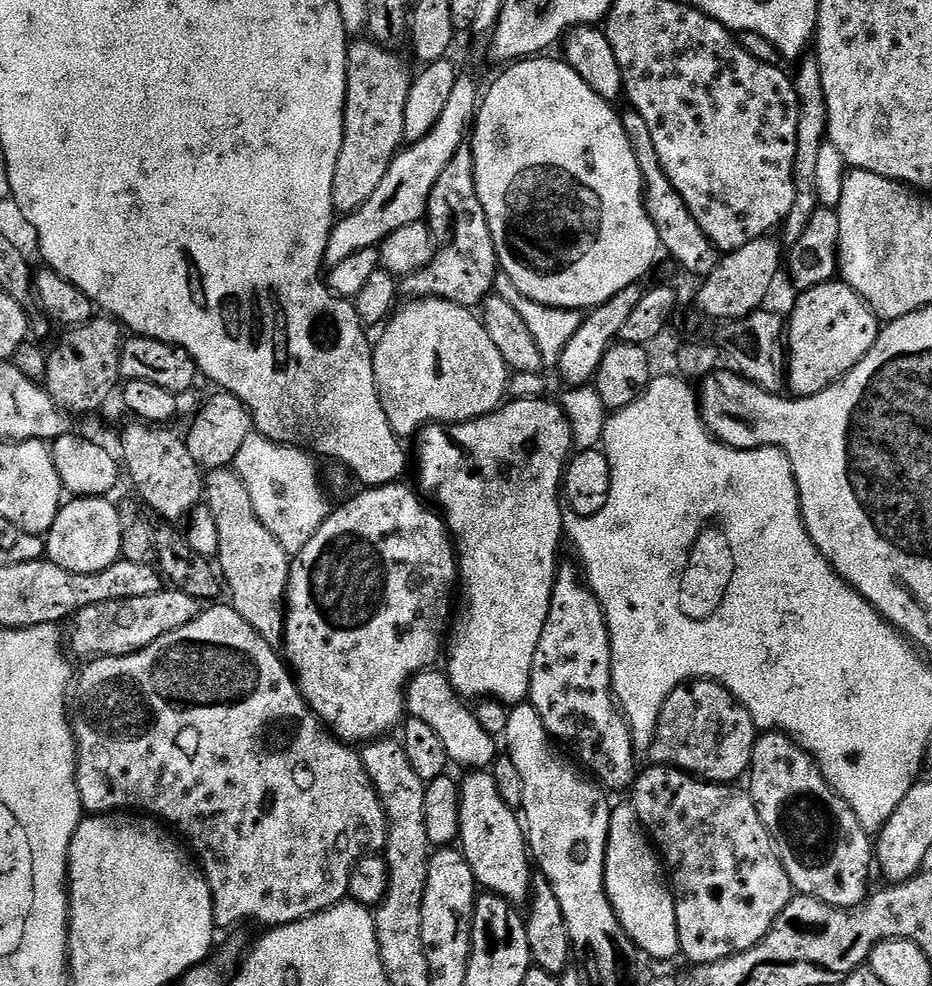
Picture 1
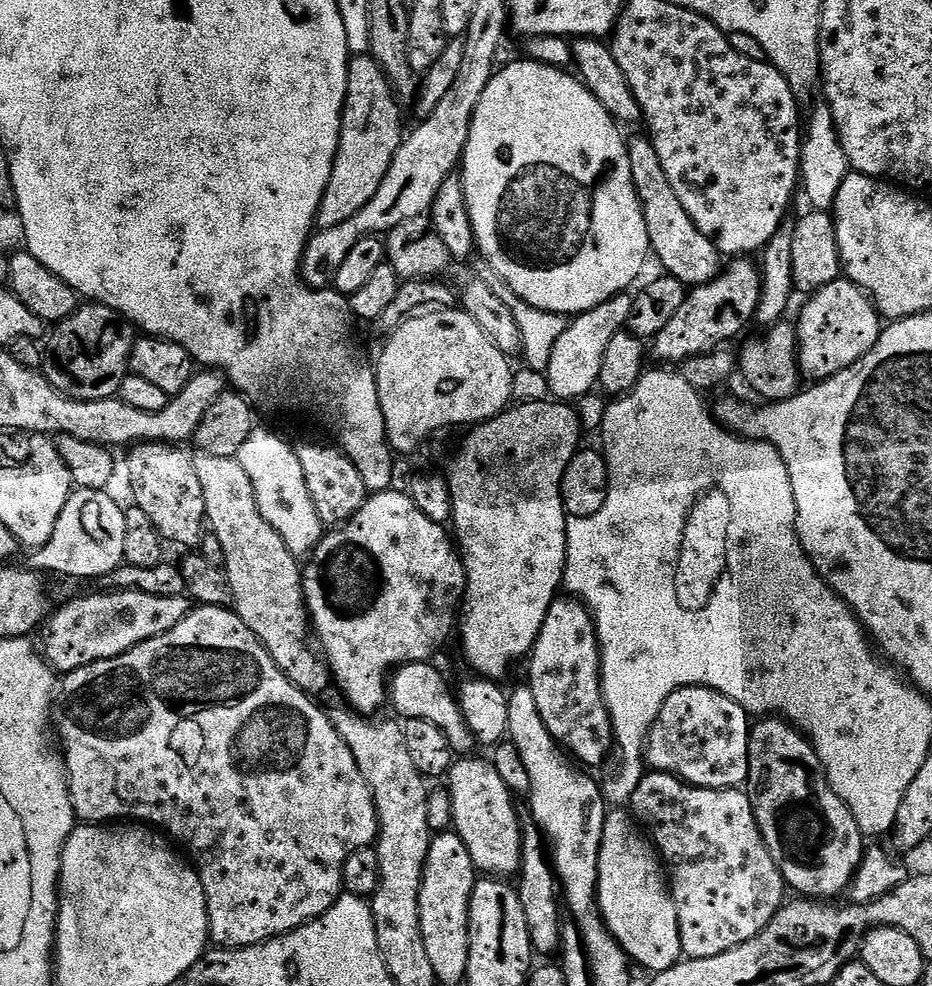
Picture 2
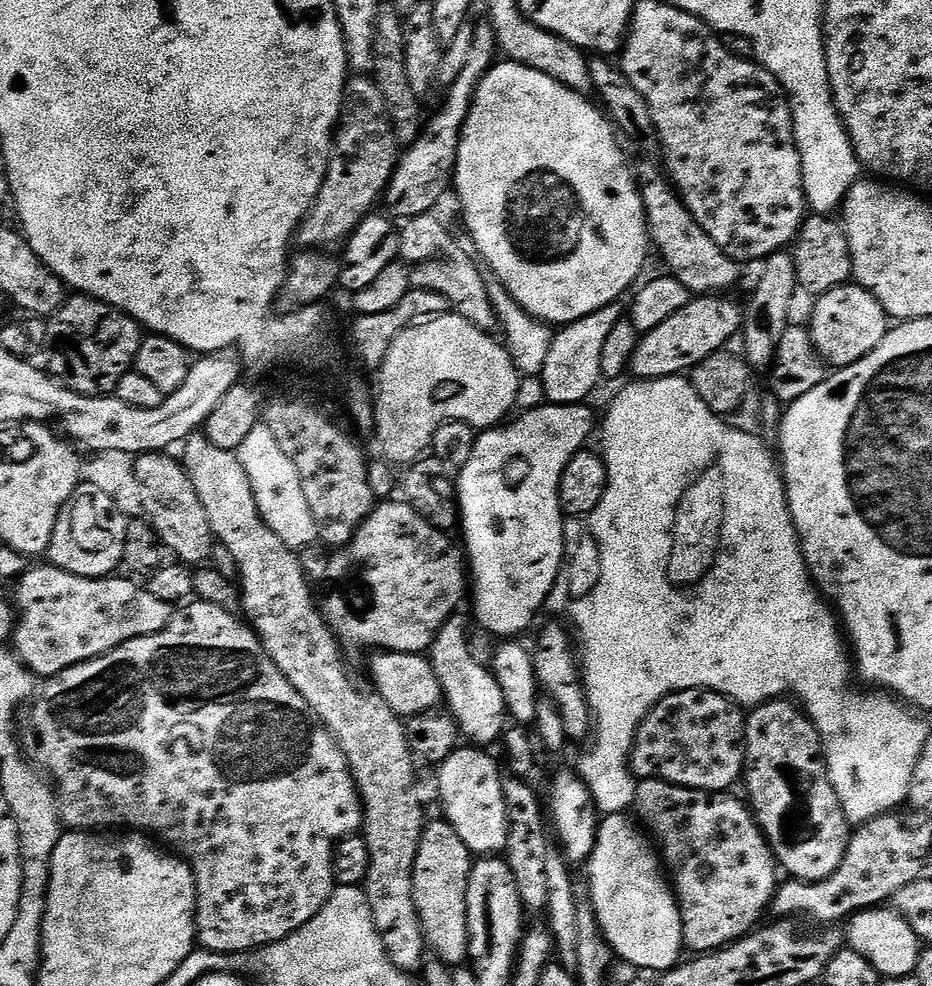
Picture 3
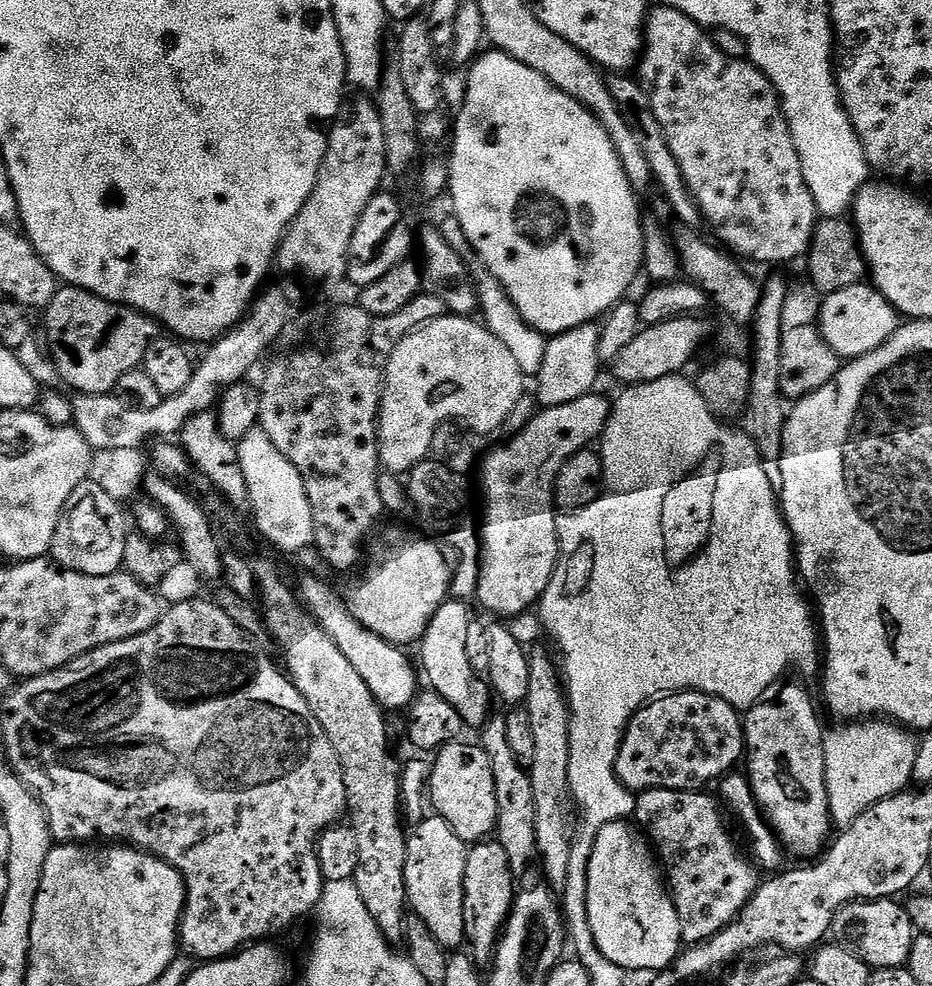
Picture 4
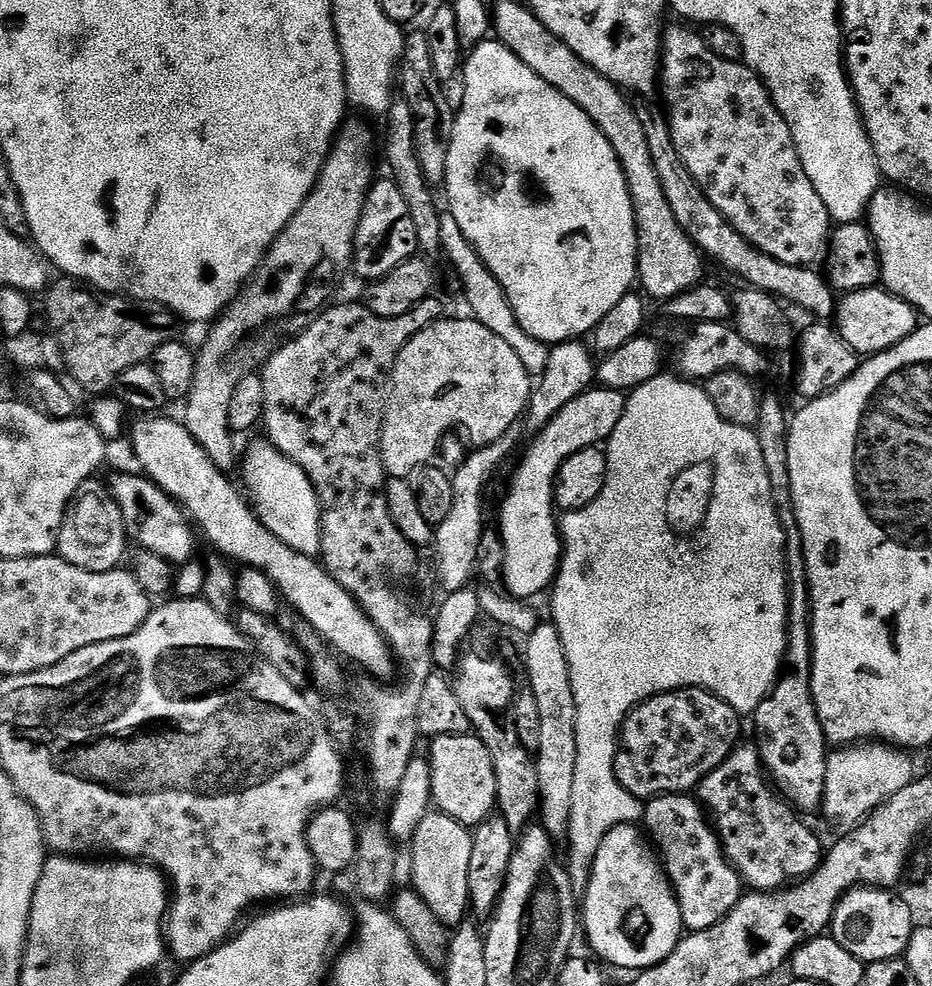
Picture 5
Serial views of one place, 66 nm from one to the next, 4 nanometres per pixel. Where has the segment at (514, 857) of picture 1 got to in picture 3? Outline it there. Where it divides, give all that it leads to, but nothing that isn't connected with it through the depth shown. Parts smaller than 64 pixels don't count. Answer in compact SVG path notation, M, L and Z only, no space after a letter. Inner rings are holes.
M461 746L438 766L440 772L440 804L444 807L443 819L466 842L468 851L477 857L496 856L508 846L508 819L504 797L505 777L490 754L477 746Z

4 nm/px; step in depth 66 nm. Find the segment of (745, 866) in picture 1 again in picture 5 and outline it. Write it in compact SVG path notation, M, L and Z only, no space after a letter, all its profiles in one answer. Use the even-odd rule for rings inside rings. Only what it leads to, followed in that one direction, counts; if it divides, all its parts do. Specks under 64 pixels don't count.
M679 792L654 796L644 804L642 824L654 841L668 881L676 891L678 910L685 929L688 932L702 932L726 919L745 895L746 885L726 858L715 827L710 823L709 813L699 799L695 795Z

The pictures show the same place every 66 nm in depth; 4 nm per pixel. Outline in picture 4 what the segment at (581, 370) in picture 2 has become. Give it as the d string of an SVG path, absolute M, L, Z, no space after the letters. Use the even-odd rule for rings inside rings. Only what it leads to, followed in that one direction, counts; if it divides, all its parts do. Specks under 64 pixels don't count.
M595 323L583 324L568 332L561 332L557 337L551 337L543 360L543 370L536 377L537 403L545 409L554 408L589 395L595 389L593 386L600 367L600 328Z

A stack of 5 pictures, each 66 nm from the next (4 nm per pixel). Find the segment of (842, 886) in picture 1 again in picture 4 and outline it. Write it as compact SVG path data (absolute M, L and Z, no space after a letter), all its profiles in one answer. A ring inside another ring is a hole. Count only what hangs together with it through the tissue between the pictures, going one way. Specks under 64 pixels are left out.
M785 683L775 694L769 695L759 704L747 709L743 717L746 765L748 764L746 774L752 783L752 793L756 796L756 803L760 805L781 845L791 855L793 852L796 856L816 858L829 847L830 837L833 835L832 828L834 829L832 807L828 804L828 768L824 765L826 728L820 725L816 704L812 701L807 686L787 684Z

